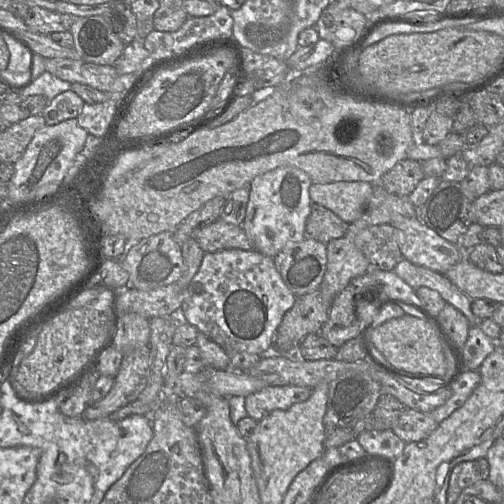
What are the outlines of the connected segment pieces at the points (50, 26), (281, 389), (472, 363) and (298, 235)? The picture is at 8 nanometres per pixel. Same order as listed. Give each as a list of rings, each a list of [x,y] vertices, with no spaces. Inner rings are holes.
[[[32,6],[24,19],[29,30],[50,35],[54,32],[70,31],[78,17]]]
[[[268,385],[245,397],[245,408],[248,416],[261,421],[272,411],[287,410],[292,405],[306,401],[312,389],[295,385]]]
[[[479,324],[471,325],[468,339],[462,349],[462,370],[478,370],[485,360],[497,348],[497,342],[489,338]]]
[[[282,166],[256,176],[250,183],[250,195],[242,227],[253,249],[274,258],[287,245],[306,237],[306,221],[311,211],[309,188],[312,180],[307,173]]]

